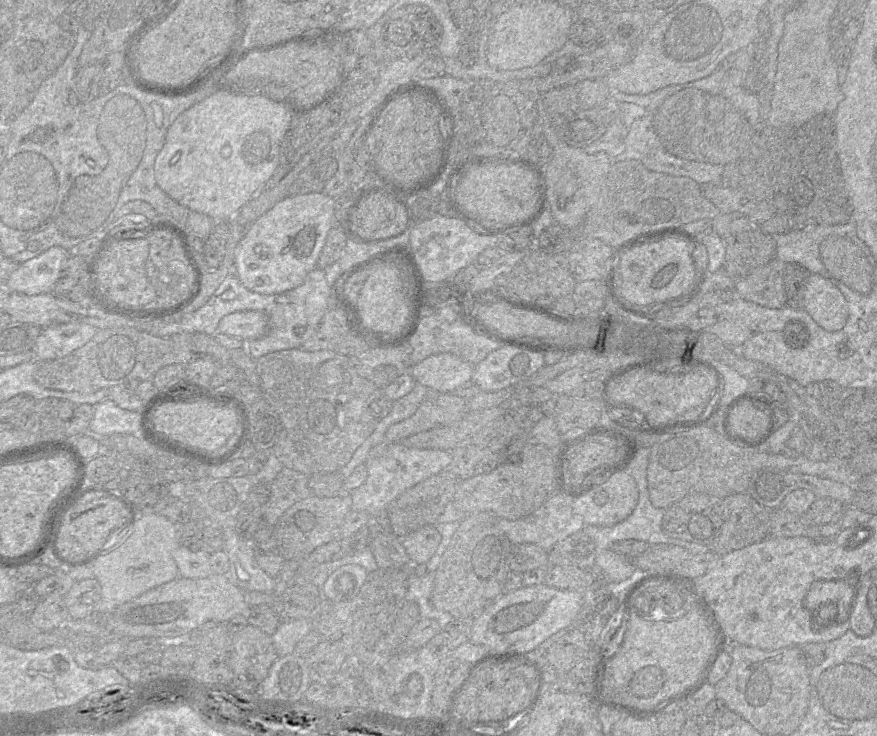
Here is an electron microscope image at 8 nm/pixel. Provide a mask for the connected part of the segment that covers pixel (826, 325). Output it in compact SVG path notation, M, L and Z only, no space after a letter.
M809 274L802 283L802 309L824 330L841 330L848 318L848 304L842 292L827 278Z

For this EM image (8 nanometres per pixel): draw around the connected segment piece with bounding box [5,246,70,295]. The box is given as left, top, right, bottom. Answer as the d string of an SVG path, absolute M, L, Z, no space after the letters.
M60 246L49 248L20 264L5 282L6 288L27 295L52 292L69 254Z

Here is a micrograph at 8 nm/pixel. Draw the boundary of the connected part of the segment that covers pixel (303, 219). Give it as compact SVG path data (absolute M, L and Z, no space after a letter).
M307 193L286 196L282 200L278 201L271 209L265 212L257 220L255 220L250 225L246 235L237 244L234 253L234 274L247 289L261 294L279 294L298 287L303 283L308 273L317 266L317 259L325 245L327 235L332 228L333 213L334 198L328 195L322 193Z

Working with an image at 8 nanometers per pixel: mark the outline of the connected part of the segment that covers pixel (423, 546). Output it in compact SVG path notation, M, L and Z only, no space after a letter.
M424 526L401 538L409 562L421 565L428 562L438 549L441 535L436 526Z

